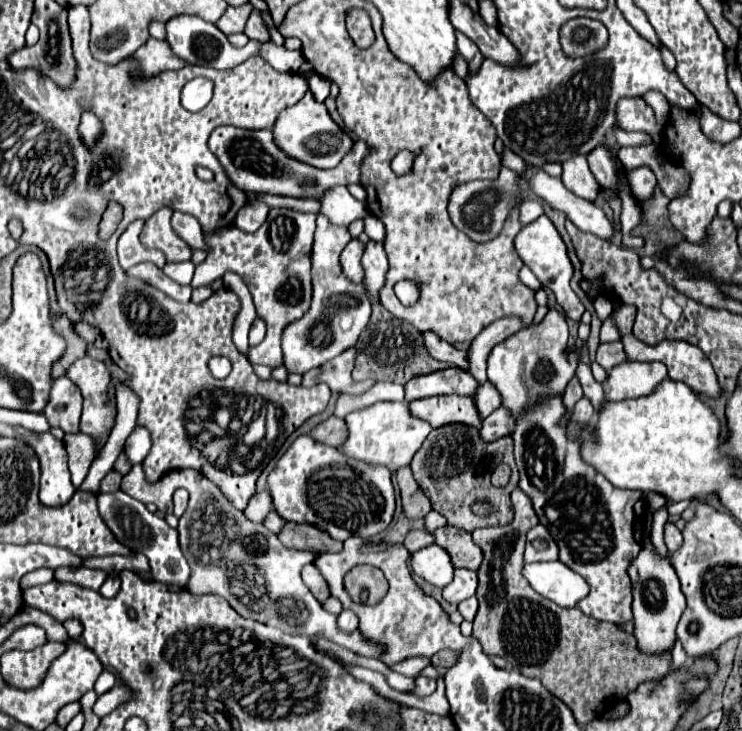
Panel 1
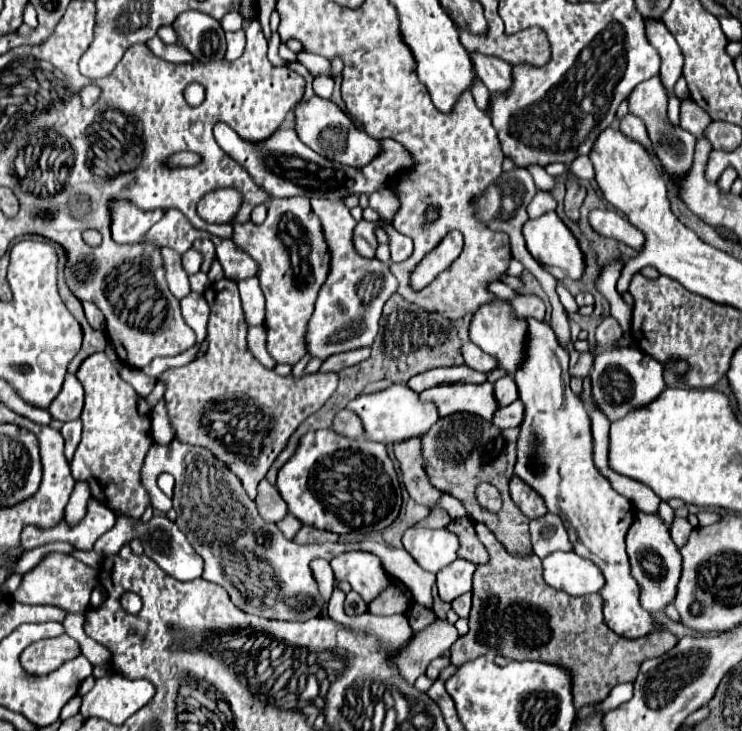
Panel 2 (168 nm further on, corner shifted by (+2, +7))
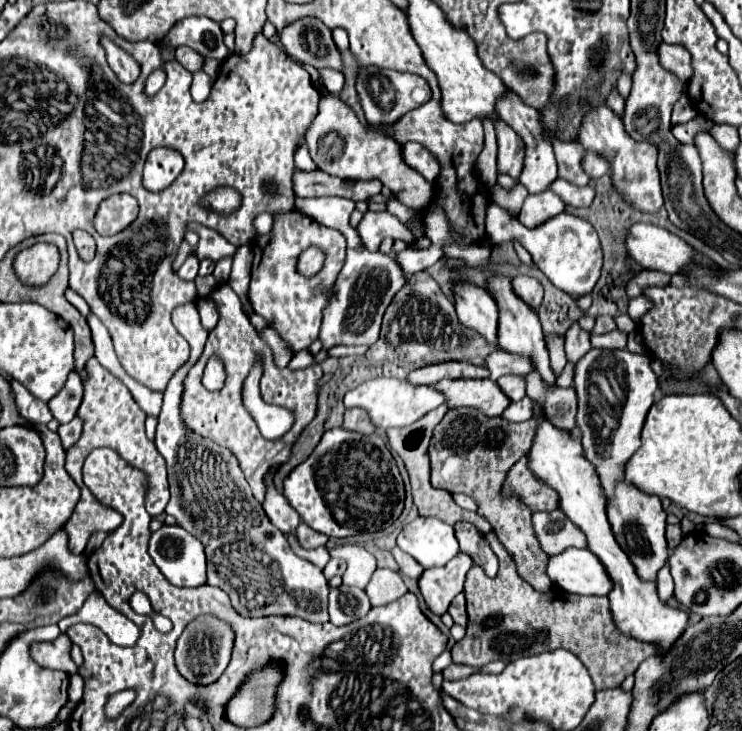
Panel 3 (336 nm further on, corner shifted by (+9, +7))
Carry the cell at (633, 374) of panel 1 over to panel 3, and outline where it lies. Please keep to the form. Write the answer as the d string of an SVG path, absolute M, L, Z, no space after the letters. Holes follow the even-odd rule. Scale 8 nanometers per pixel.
M590 349L576 363L574 389L578 393L576 427L582 433L586 457L596 467L600 485L608 497L606 509L614 537L620 547L626 549L638 577L642 581L656 581L658 571L666 565L670 555L664 537L666 513L658 497L642 493L636 485L626 483L622 477L622 465L640 445L640 429L654 403L654 393L658 391L658 377L650 367L650 357L628 349Z

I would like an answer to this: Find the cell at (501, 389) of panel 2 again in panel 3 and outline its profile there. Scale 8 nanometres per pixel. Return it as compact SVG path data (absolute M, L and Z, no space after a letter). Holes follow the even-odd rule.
M504 375L504 377L500 377L496 383L500 385L500 389L504 391L504 395L506 395L510 401L520 401L520 399L526 395L526 391L524 391L526 385L524 385L522 375Z

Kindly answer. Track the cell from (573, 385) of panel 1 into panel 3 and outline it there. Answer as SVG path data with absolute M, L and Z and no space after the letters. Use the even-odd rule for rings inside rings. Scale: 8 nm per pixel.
M572 325L566 335L566 357L568 357L568 363L578 363L580 357L590 351L590 333L582 331L580 325Z

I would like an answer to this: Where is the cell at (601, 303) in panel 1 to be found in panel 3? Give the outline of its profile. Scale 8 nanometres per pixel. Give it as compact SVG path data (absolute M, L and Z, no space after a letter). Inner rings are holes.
M604 315L604 317L598 317L596 319L596 325L594 325L594 331L592 333L610 333L616 329L616 323L610 315Z

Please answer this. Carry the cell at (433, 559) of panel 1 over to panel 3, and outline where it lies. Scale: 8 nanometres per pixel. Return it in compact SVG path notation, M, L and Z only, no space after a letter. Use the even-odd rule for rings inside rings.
M418 517L408 523L398 539L398 547L412 555L424 569L442 567L458 553L454 527L432 517Z

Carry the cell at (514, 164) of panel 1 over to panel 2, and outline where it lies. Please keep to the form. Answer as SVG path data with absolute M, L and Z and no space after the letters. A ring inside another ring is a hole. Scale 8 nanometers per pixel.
M533 165L533 167L529 167L529 173L533 175L535 185L537 185L541 191L551 191L551 189L555 187L555 179L553 179L553 177L549 177L549 175L547 175L547 171L545 171L543 167Z

